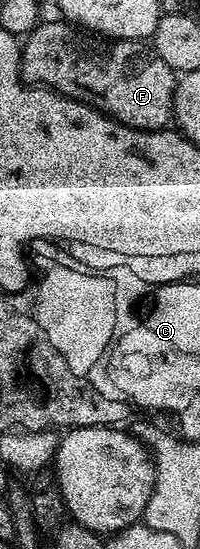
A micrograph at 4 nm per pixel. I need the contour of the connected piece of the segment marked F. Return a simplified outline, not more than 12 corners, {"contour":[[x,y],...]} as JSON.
{"contour":[[60,19],[24,37],[21,78],[143,132],[178,73],[140,40]]}

